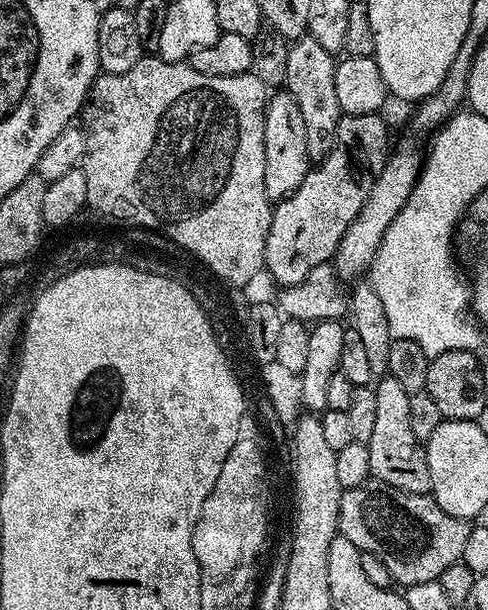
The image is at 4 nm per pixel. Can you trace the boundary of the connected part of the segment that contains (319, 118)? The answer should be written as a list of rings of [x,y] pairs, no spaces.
[[[304,35],[290,42],[289,67],[287,68],[286,92],[297,99],[297,107],[305,118],[305,139],[309,139],[309,155],[312,162],[322,161],[335,141],[337,123],[341,116],[337,103],[337,91],[333,87],[336,58],[317,39]]]

